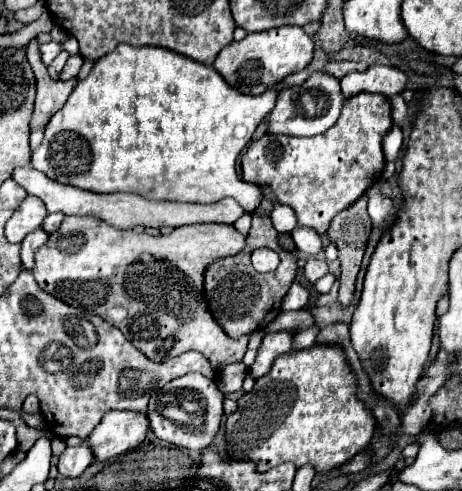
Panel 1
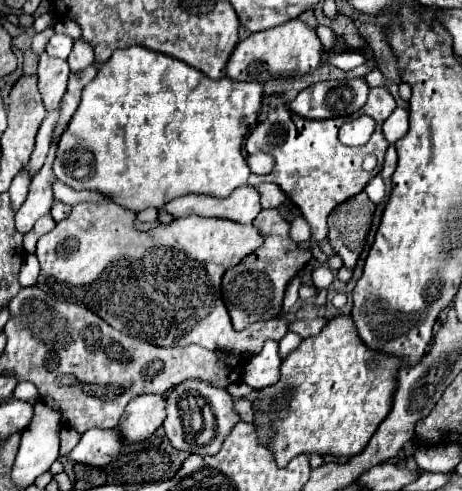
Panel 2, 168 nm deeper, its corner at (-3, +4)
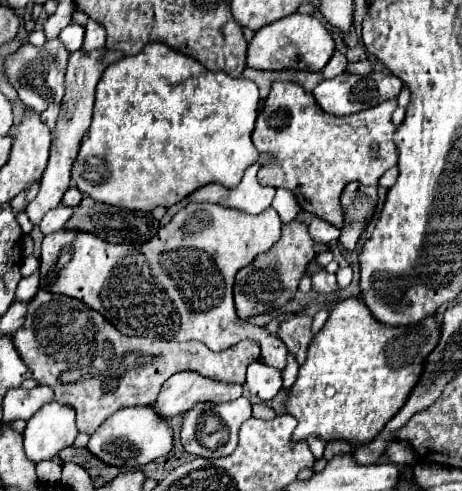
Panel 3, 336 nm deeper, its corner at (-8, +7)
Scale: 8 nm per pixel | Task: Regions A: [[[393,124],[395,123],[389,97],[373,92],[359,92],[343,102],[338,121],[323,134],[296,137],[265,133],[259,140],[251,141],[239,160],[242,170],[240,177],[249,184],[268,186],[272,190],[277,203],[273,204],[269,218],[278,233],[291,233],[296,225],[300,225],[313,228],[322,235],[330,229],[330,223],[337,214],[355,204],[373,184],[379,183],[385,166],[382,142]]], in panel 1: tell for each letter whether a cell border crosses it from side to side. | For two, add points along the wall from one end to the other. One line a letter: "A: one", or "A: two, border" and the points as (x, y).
A: two, border (277, 203), (284, 203), (294, 212), (297, 224)

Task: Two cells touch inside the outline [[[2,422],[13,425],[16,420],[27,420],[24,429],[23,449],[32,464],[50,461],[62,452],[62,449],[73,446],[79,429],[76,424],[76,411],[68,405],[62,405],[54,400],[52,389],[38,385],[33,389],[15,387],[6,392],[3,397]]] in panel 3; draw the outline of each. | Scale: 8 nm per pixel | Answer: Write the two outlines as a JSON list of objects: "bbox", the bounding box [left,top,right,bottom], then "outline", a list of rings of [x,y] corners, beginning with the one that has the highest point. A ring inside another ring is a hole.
[{"bbox":[2,385,54,425],"outline":[[[38,385],[33,389],[15,387],[6,392],[3,397],[2,422],[13,425],[16,420],[27,420],[40,409],[41,405],[54,400],[52,389]]]},{"bbox":[23,400,79,464],"outline":[[[52,400],[27,419],[23,449],[32,464],[50,461],[62,449],[73,446],[79,433],[75,412],[72,407]]]}]

